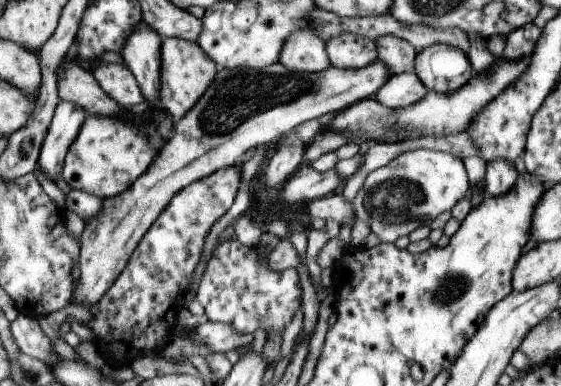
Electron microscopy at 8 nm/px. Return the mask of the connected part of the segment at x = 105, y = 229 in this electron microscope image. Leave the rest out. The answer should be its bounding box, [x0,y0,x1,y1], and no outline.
[72,59,391,309]

